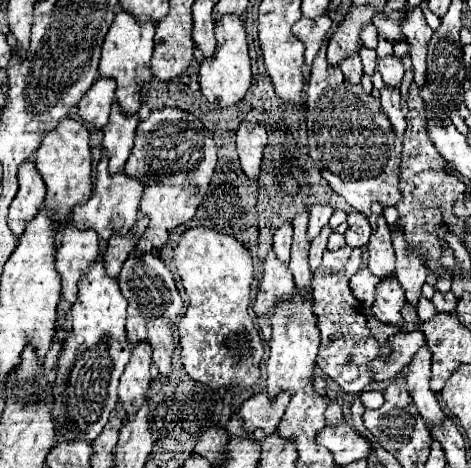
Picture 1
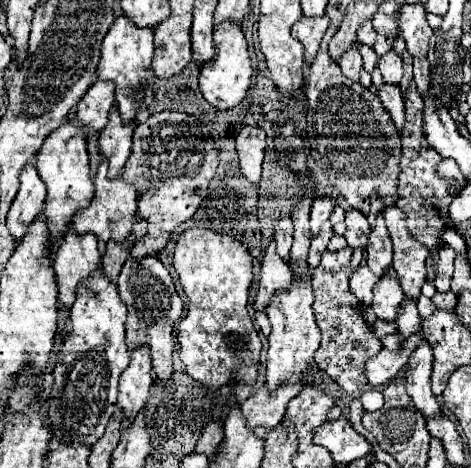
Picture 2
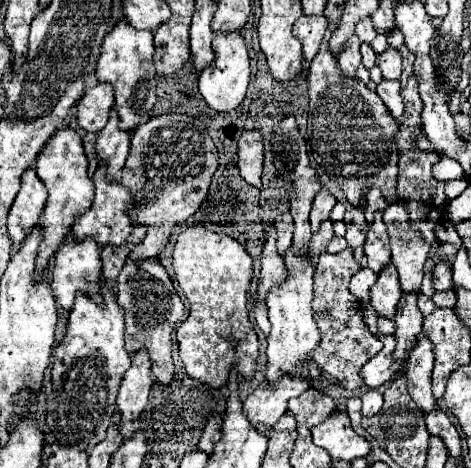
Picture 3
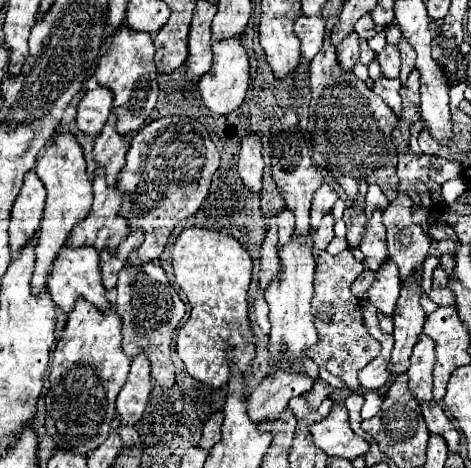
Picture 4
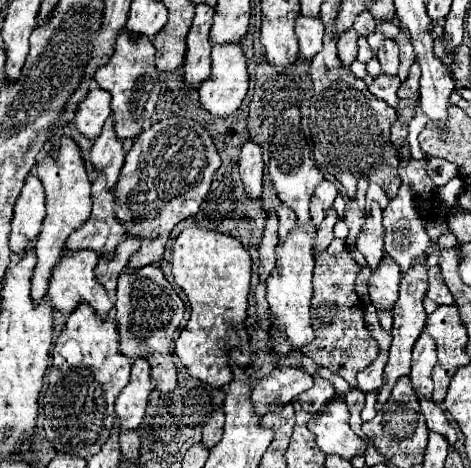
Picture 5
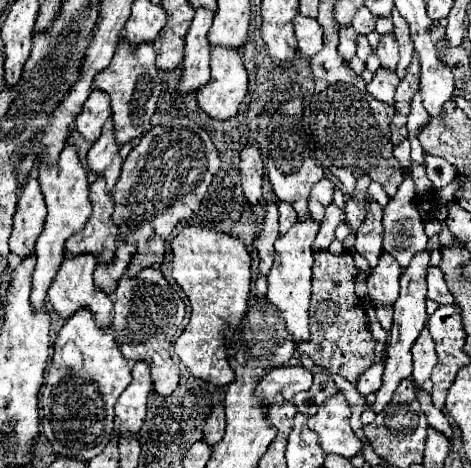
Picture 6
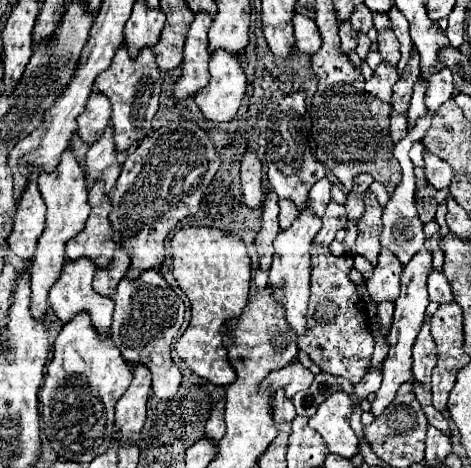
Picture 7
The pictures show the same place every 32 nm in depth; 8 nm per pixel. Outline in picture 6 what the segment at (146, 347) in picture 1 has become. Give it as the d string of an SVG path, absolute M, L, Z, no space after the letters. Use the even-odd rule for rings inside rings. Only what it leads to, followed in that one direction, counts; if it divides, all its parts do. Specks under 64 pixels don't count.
M136 362L132 368L132 382L116 402L116 428L120 436L132 438L138 436L142 422L146 418L146 400L150 392L152 392L150 368L144 366L142 362Z

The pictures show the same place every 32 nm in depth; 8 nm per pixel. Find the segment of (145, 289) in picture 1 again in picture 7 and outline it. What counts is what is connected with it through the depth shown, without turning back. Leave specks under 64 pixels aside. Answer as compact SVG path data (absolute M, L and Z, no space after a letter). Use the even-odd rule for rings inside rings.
M146 270L138 280L122 280L114 294L116 310L110 336L128 366L142 364L152 372L152 392L162 400L172 400L182 382L182 374L172 360L172 344L184 322L184 302L156 270Z

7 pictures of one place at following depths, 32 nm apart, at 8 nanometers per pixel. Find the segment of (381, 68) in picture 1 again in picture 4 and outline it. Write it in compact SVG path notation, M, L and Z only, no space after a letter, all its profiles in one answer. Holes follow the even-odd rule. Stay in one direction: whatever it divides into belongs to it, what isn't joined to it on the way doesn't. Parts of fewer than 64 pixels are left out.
M386 44L386 48L376 56L376 60L380 62L384 76L398 78L398 74L400 74L400 52L398 52L398 46Z

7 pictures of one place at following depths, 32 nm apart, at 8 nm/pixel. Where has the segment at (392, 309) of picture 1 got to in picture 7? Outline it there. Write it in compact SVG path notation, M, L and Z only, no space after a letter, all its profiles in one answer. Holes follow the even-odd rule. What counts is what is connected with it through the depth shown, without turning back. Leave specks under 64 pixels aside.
M380 248L378 264L374 266L370 278L366 280L366 288L378 304L384 300L396 300L400 294L400 274L402 274L402 264L392 256L390 248Z

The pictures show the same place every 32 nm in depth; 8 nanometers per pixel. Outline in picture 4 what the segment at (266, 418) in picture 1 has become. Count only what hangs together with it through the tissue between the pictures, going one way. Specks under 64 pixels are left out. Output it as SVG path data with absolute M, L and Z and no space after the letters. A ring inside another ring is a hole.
M278 368L274 376L266 376L248 396L248 412L254 422L276 418L286 410L290 398L300 396L312 388L314 380L292 368Z

